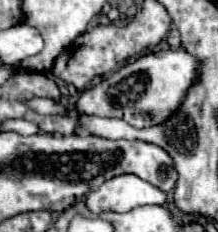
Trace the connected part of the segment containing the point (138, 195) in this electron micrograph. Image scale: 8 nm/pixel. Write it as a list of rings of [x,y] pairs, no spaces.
[[[122,174],[104,182],[98,190],[92,190],[86,198],[86,206],[94,212],[130,212],[146,204],[164,204],[166,192],[152,186],[150,182],[134,176]]]

